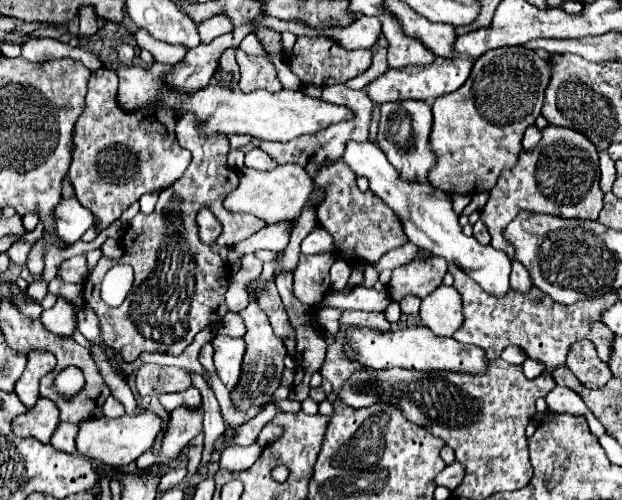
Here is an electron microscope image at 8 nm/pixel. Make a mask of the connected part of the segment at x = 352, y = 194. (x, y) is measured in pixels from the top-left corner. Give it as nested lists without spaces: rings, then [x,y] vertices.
[[[332,163],[324,169],[318,169],[314,183],[322,189],[328,189],[328,197],[322,201],[316,215],[320,227],[324,227],[334,237],[334,255],[346,257],[346,253],[352,253],[355,260],[368,261],[374,265],[390,249],[408,243],[396,213],[392,213],[392,209],[388,209],[388,205],[384,205],[384,201],[380,201],[380,197],[376,197],[372,191],[362,193],[356,185],[356,175],[344,163]]]

